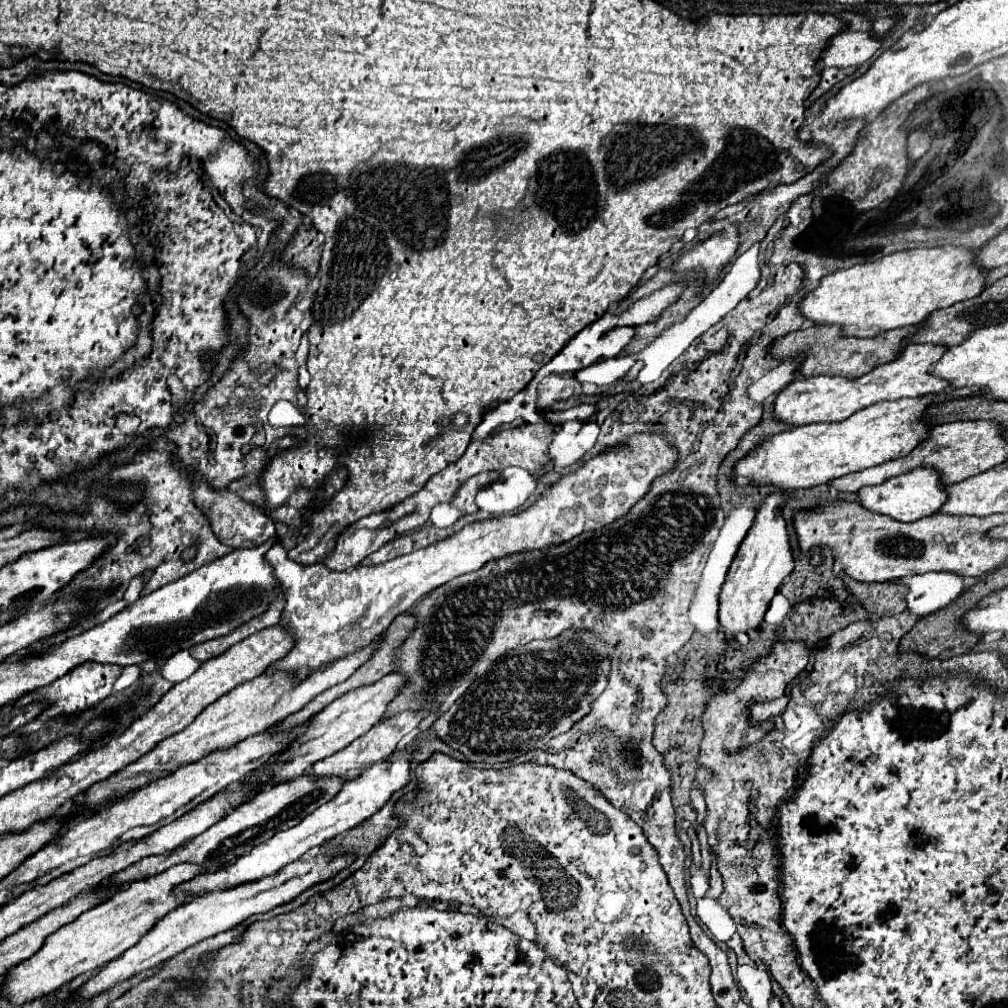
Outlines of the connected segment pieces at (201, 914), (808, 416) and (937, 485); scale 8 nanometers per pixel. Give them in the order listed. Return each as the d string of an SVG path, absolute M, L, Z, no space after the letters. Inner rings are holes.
M315 856L315 858L307 860L307 862L291 862L291 864L283 866L275 876L267 876L267 878L261 878L261 880L255 880L255 882L249 882L249 884L241 884L237 888L223 890L223 892L195 896L191 902L185 902L179 908L175 908L173 912L169 912L167 916L163 916L139 940L137 946L125 950L123 956L119 956L117 960L111 960L103 968L99 968L89 980L83 982L81 988L77 988L77 996L85 998L85 1000L91 1000L93 996L113 988L119 982L125 982L125 980L133 978L139 972L157 968L165 960L169 960L175 954L183 952L185 948L205 940L209 936L215 936L219 932L225 932L225 930L241 924L243 920L247 920L253 914L263 914L263 912L267 912L267 910L271 910L271 908L275 908L275 906L279 906L283 902L293 900L295 896L299 896L309 886L335 876L347 864L351 864L351 858L345 858L345 856L337 856L333 860L327 860L323 856Z
M909 344L899 356L887 364L881 364L873 368L869 374L863 374L859 378L847 380L839 376L815 376L815 378L799 378L793 380L789 386L785 386L773 406L773 416L789 426L803 426L813 422L841 422L849 418L853 412L863 410L871 404L877 404L881 400L899 400L907 396L925 396L925 394L939 394L949 384L941 378L935 378L929 374L929 366L937 362L945 346L933 346L933 344Z
M917 468L913 472L889 478L881 486L861 488L861 492L857 492L857 500L869 512L885 514L899 522L915 522L935 514L941 508L945 502L945 486L939 482L939 474L933 468Z

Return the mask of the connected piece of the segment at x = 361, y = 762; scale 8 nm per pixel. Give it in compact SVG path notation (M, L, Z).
M403 712L391 718L381 720L381 724L377 724L377 728L371 728L365 736L353 740L353 744L345 746L341 752L335 752L333 756L327 756L325 760L319 760L317 764L313 764L313 776L341 776L341 780L353 780L357 776L361 776L367 768L371 768L373 764L377 764L379 760L385 760L399 744L399 740L409 734L413 728L417 728L417 724L425 718L425 712Z

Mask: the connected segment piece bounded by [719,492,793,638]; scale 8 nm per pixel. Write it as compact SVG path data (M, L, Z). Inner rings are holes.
M771 494L763 506L759 508L753 528L749 530L747 538L739 546L735 560L727 572L725 584L721 588L721 608L719 608L719 622L723 628L723 636L735 638L739 632L757 630L765 618L771 598L775 596L781 582L793 570L793 554L789 536L785 530L785 520L781 516L783 494Z

